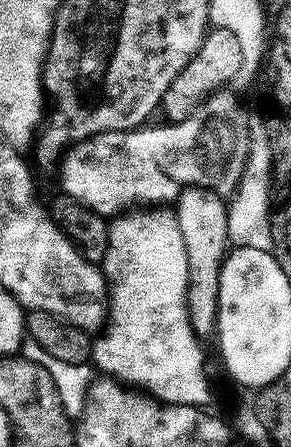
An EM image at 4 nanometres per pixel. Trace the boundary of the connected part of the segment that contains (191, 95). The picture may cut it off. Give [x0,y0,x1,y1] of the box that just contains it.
[160,27,240,122]

